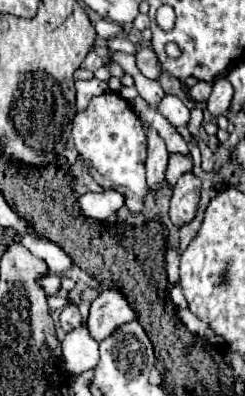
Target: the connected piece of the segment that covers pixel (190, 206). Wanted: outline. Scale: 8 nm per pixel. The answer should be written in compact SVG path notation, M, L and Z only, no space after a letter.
M190 172L182 174L170 198L170 220L176 226L188 224L196 214L198 198L200 198L200 180Z

